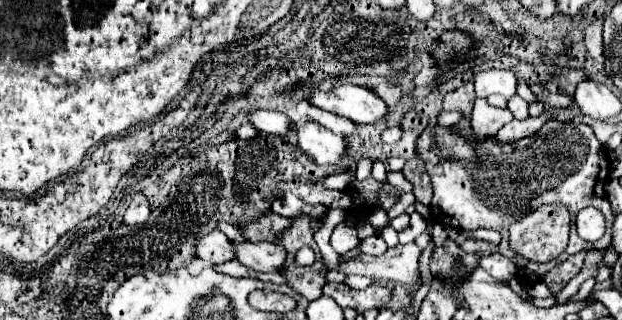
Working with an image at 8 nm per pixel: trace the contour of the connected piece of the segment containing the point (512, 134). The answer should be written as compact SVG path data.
M547 111L543 115L539 115L539 117L527 117L523 121L513 119L507 125L503 125L495 137L501 143L511 143L511 141L517 141L517 139L523 139L523 137L533 135L537 129L541 129L551 119L553 119L553 115L547 113Z

